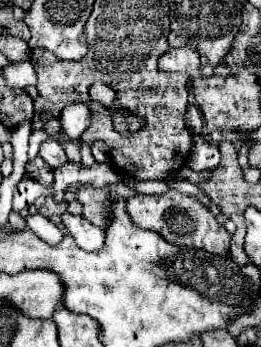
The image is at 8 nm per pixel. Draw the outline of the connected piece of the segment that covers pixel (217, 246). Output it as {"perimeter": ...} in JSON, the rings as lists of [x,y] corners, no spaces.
{"perimeter":[[[175,189],[163,195],[135,195],[127,199],[127,213],[135,221],[135,225],[159,233],[167,243],[205,249],[215,255],[225,255],[229,251],[231,235],[225,231],[223,225],[217,223],[213,213],[205,205],[201,205],[195,197],[179,193]]]}

